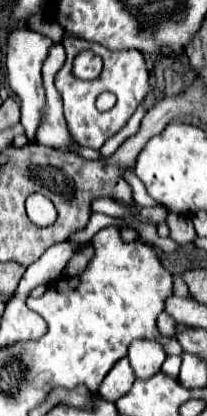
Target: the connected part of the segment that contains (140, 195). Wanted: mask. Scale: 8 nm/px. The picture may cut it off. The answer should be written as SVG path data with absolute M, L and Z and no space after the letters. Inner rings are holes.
M133 170L123 172L123 178L131 186L134 201L141 207L162 206L147 194L144 184L137 178Z

